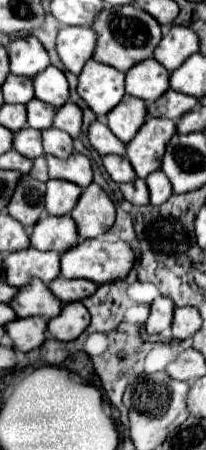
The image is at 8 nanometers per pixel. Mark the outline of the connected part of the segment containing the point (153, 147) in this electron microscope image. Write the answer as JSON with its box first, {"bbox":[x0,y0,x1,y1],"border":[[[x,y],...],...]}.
{"bbox":[126,117,176,179],"border":[[[148,117],[138,135],[126,145],[128,149],[126,157],[130,159],[140,179],[146,179],[150,173],[160,169],[166,145],[170,143],[174,133],[176,133],[176,121],[162,117],[160,119]]]}

